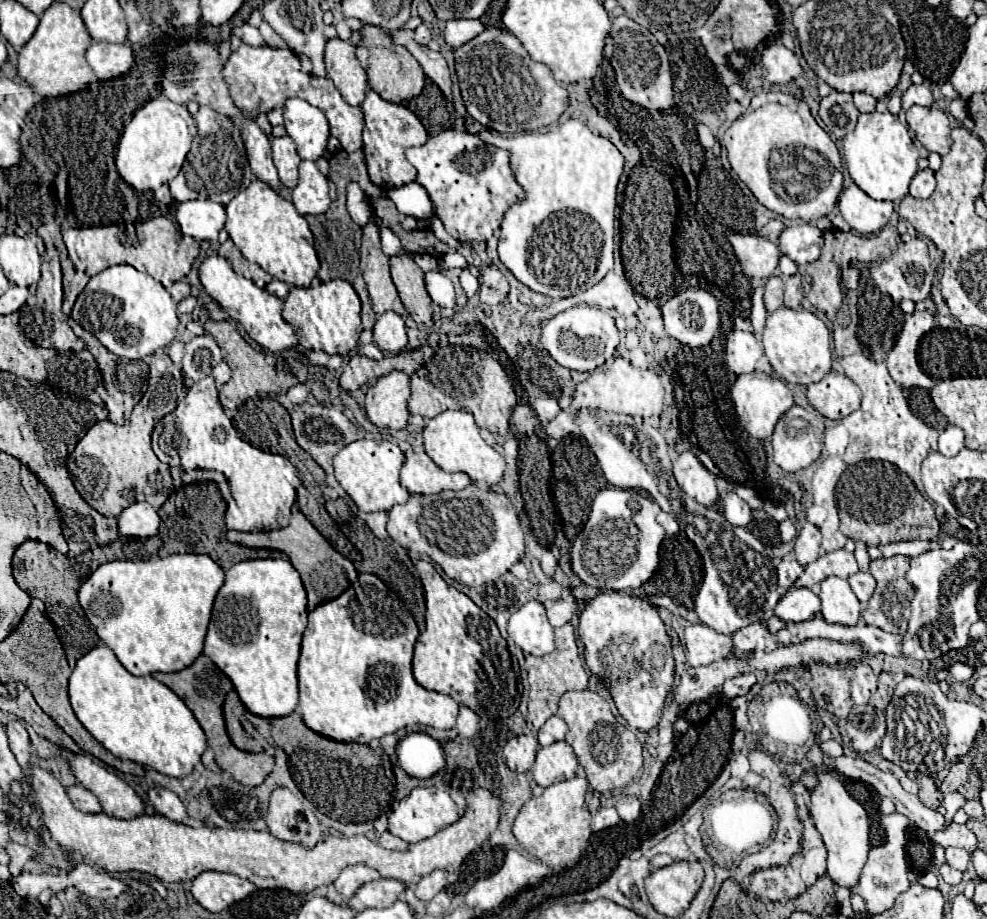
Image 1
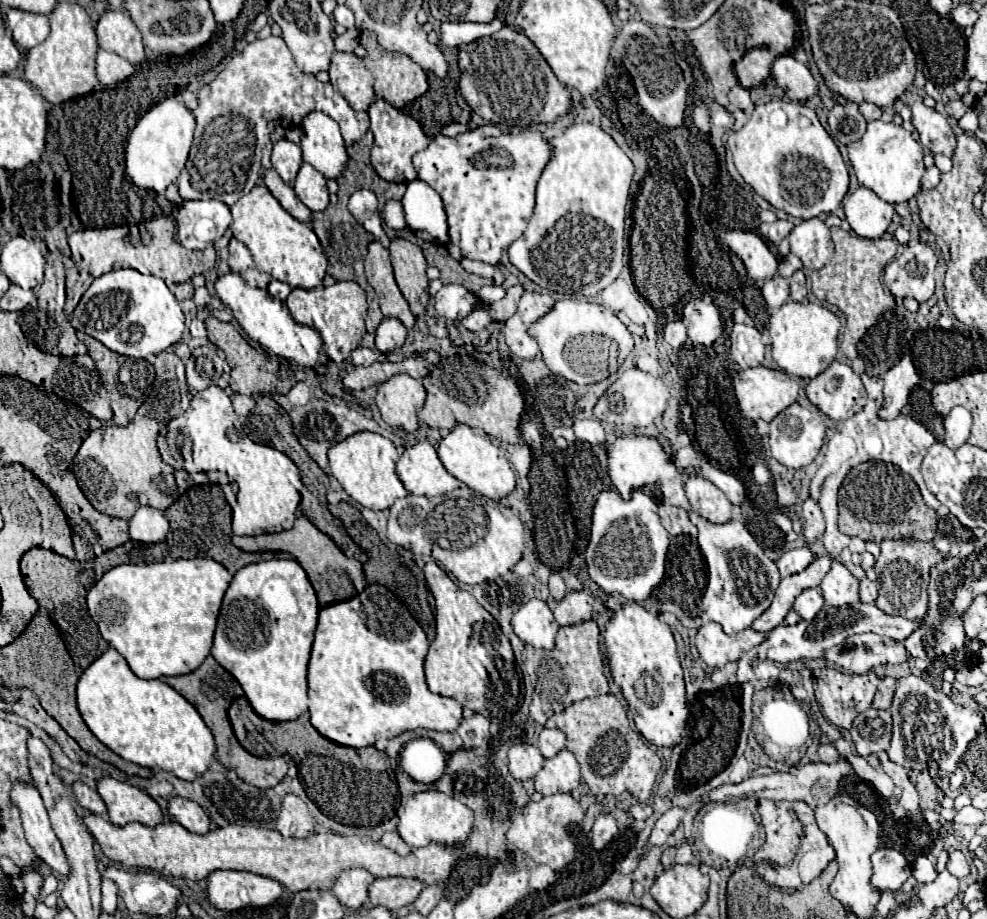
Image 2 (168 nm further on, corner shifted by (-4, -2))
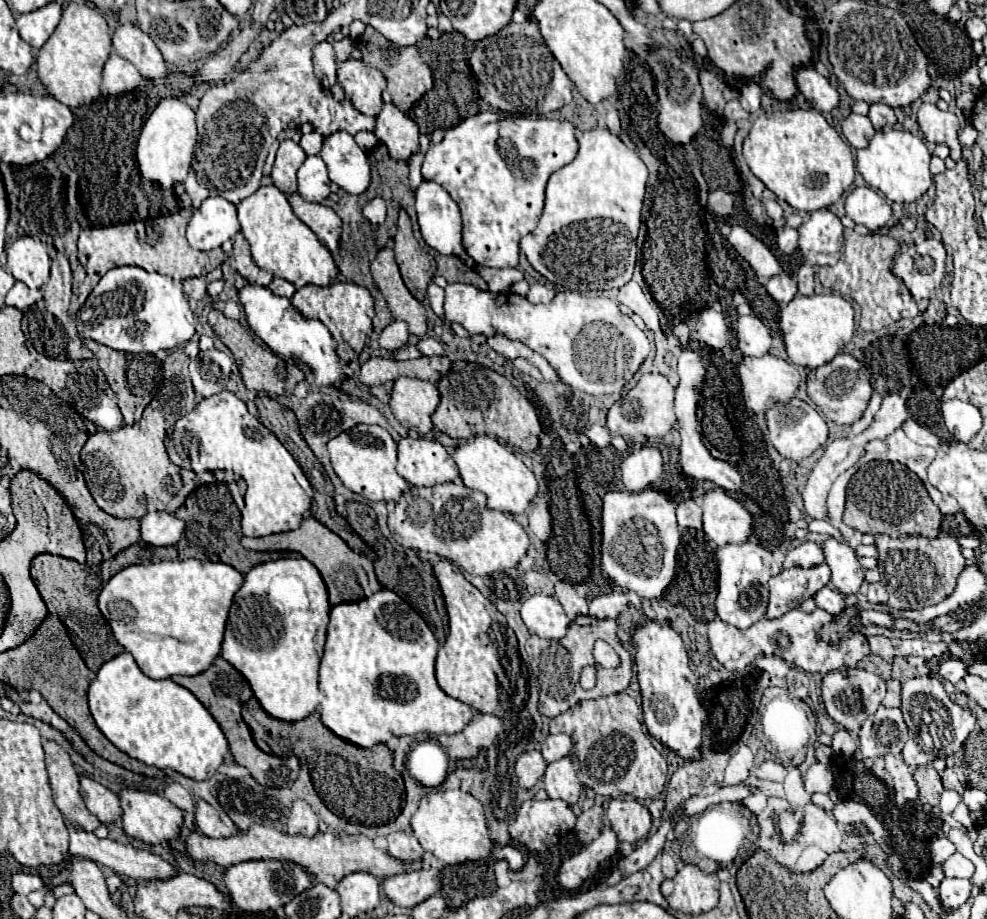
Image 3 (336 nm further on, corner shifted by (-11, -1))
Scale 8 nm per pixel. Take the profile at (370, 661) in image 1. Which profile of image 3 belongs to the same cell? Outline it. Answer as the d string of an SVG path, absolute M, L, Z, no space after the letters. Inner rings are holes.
M387 588L371 598L335 606L319 670L321 722L339 738L361 748L387 742L391 734L461 732L473 718L473 710L439 690L435 680L437 648L439 644L423 618Z

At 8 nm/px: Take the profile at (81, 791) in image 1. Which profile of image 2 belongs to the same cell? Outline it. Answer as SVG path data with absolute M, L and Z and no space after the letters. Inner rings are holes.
M76 781L72 787L74 787L74 793L76 793L76 801L78 801L86 811L90 811L90 813L94 813L94 815L104 815L104 813L106 813L106 805L104 805L104 801L102 801L102 797L98 795L96 789L88 787L88 785L82 783L82 781Z

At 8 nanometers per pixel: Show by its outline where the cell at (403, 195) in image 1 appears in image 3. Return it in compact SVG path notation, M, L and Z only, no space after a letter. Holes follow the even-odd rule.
M423 180L421 186L415 190L415 210L419 218L421 236L431 248L435 248L439 254L445 254L445 256L449 254L461 256L465 252L461 244L461 214L455 200L449 196L445 188L441 188L437 182Z

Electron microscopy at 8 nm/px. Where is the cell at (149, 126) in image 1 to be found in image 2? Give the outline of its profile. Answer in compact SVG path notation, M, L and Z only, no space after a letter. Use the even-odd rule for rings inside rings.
M176 97L164 99L162 103L154 105L134 127L126 147L126 173L134 181L134 185L142 189L152 189L156 193L164 193L168 185L172 185L184 163L188 159L188 151L192 145L194 133L194 115L184 107L182 101Z

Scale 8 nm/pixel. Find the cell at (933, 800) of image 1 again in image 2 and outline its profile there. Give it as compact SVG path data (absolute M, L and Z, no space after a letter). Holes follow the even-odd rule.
M920 771L916 777L914 777L914 787L918 789L920 793L920 809L938 809L938 805L942 803L944 799L944 793L936 787L936 783L932 781L932 777L928 775L928 771Z

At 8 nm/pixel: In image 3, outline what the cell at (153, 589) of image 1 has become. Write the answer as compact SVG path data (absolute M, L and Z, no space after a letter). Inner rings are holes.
M171 560L155 564L135 564L117 572L99 594L99 610L107 618L117 642L133 654L141 672L149 678L171 678L175 674L195 676L211 666L221 652L223 630L235 592L243 584L243 574L223 562Z

